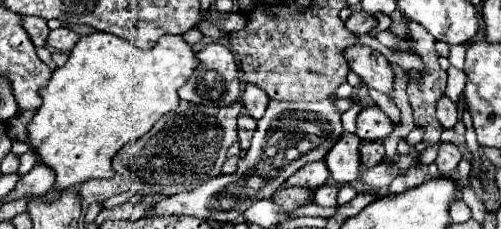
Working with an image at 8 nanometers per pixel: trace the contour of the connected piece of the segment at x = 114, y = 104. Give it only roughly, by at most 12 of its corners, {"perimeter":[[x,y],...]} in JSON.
{"perimeter":[[81,36],[27,126],[61,192],[177,108],[183,36]]}

